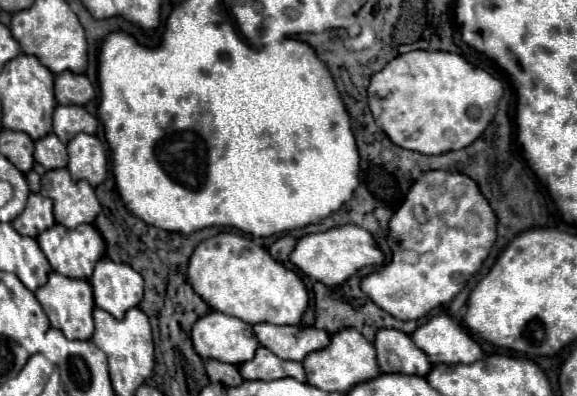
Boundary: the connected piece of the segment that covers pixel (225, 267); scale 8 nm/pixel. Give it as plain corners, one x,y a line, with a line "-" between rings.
222,232
200,242
190,256
188,278
194,292
212,310
240,318
246,324
300,324
308,306
308,292
302,280
276,262
262,246
234,232

